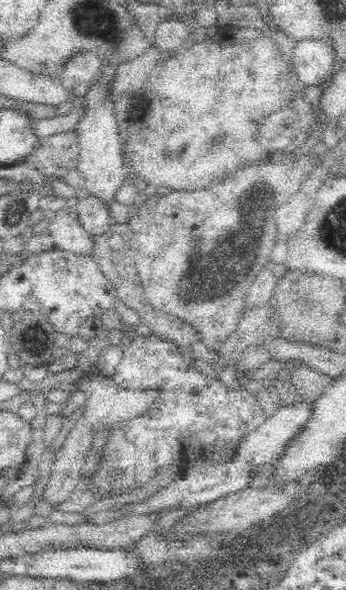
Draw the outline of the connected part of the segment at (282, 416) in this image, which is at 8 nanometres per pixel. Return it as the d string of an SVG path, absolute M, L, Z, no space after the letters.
M297 394L292 402L281 403L278 410L272 416L267 417L261 427L246 435L236 447L234 456L229 461L217 465L203 464L187 468L182 477L174 479L166 487L159 488L156 492L146 494L140 502L115 504L108 509L116 516L118 521L136 515L144 517L156 515L160 517L164 513L170 512L170 510L190 508L190 506L196 506L196 504L206 504L237 493L239 490L244 490L251 484L251 480L257 473L259 466L272 463L280 456L286 442L296 432L300 431L306 420L308 420L312 407L313 403L310 400L302 399Z

